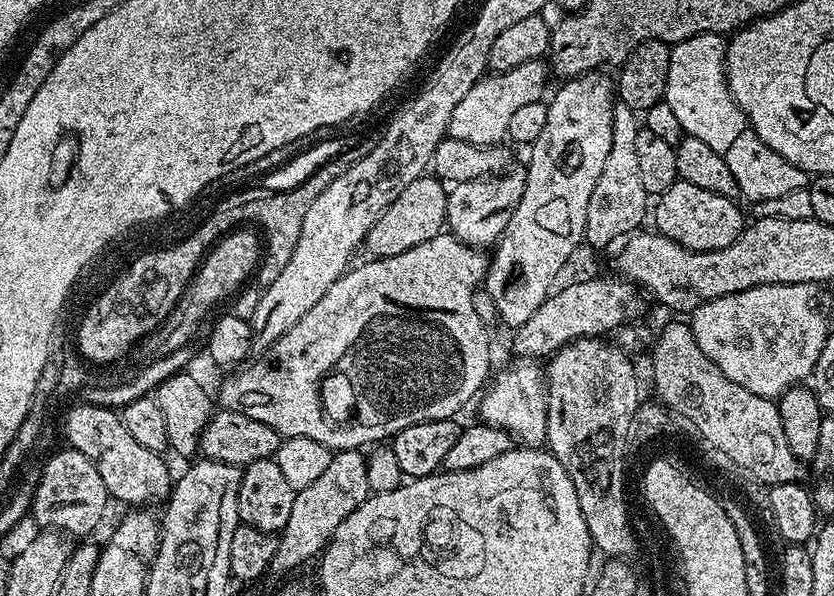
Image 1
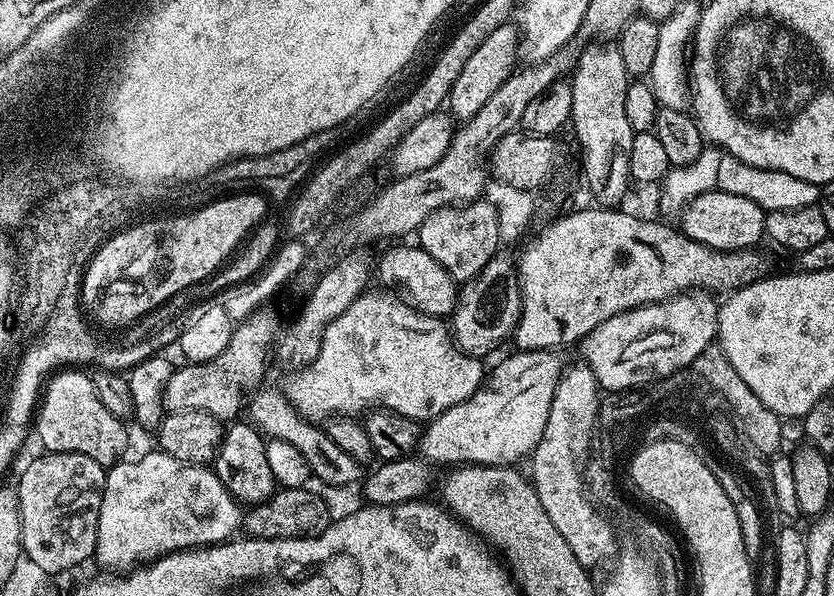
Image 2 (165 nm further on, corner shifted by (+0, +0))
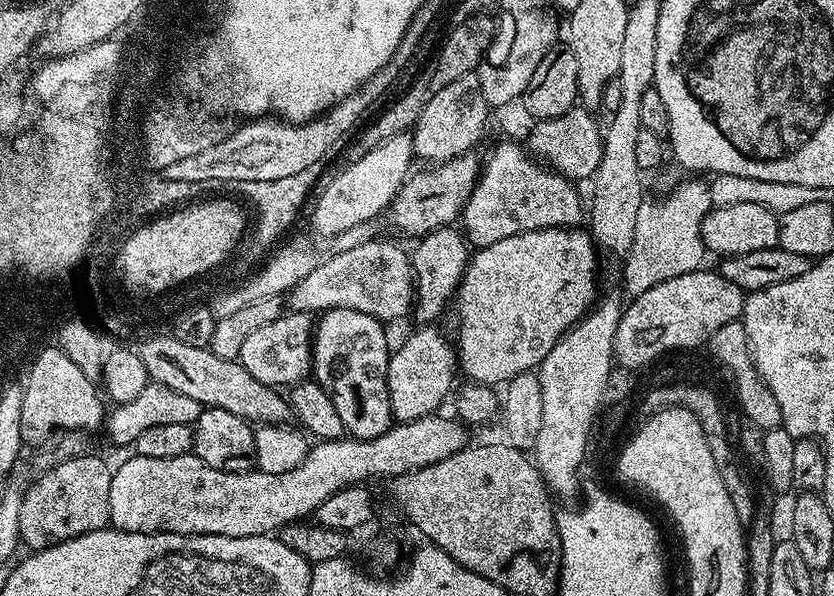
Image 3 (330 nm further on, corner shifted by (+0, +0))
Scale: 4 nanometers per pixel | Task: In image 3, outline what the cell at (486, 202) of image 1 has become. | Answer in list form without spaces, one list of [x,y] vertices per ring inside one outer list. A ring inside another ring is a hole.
[[[449,226],[429,232],[426,236],[419,237],[416,253],[411,253],[412,274],[414,277],[414,317],[416,324],[428,326],[444,312],[444,307],[449,307],[450,301],[455,297],[460,286],[460,279],[468,269],[470,259],[470,245],[463,233],[455,227]]]

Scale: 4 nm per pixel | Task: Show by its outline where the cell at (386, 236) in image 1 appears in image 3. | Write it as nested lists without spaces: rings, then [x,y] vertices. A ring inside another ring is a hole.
[[[285,311],[274,322],[261,326],[242,342],[239,361],[258,382],[273,386],[291,386],[300,383],[312,372],[312,334],[314,320],[309,313]]]

